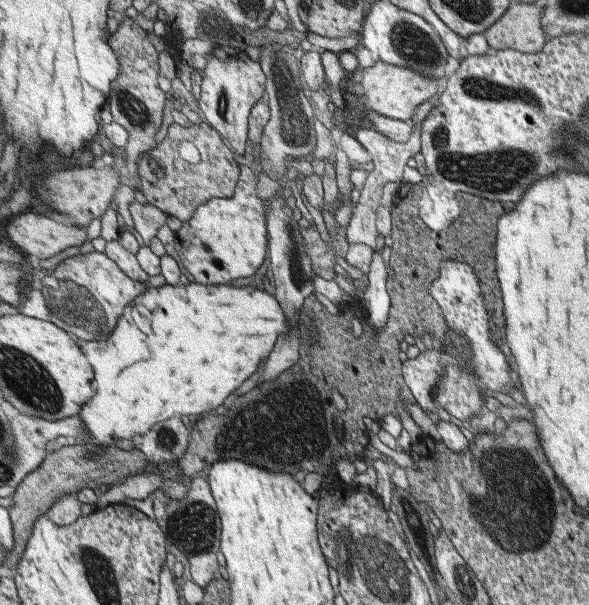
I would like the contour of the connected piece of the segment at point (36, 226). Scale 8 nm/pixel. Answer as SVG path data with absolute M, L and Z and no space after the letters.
M26 214L13 220L7 228L11 240L25 253L48 260L72 246L81 247L88 242L86 227L67 226L46 216Z

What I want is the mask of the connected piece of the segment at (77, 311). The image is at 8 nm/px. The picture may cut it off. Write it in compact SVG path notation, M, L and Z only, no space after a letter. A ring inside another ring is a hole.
M106 253L68 257L54 272L42 275L45 300L49 316L38 316L72 328L80 340L99 340L99 336L112 336L127 308L148 289L148 282L134 280L115 260Z

